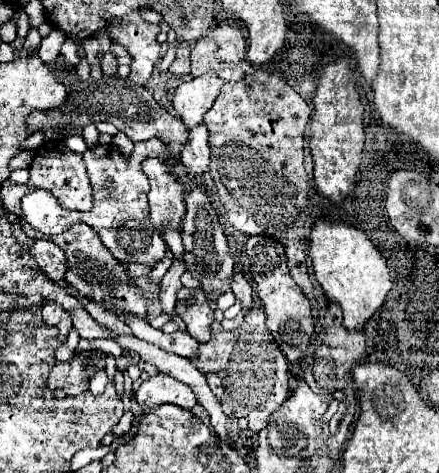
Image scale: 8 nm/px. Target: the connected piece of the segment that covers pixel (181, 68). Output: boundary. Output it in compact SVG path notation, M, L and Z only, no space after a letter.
M180 47L178 55L174 59L174 63L170 65L170 71L174 75L186 75L190 73L190 49L188 47Z

